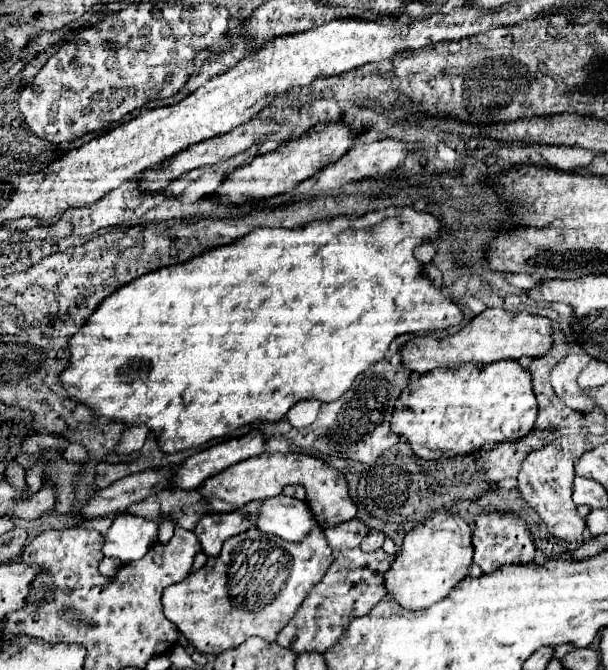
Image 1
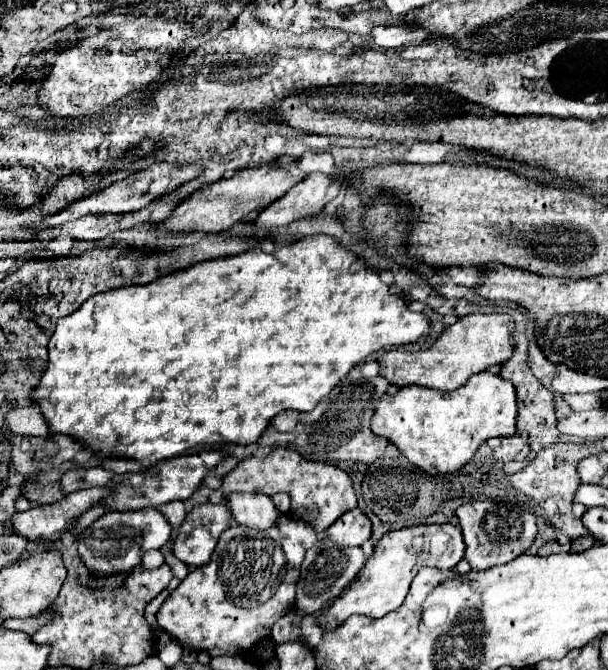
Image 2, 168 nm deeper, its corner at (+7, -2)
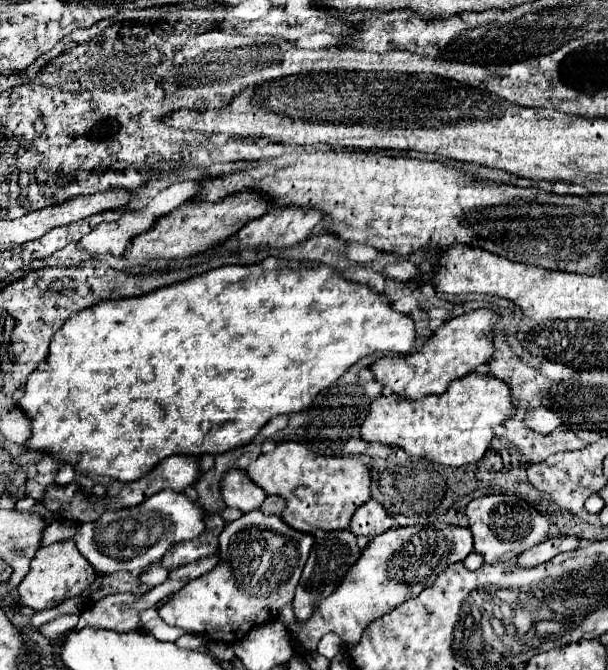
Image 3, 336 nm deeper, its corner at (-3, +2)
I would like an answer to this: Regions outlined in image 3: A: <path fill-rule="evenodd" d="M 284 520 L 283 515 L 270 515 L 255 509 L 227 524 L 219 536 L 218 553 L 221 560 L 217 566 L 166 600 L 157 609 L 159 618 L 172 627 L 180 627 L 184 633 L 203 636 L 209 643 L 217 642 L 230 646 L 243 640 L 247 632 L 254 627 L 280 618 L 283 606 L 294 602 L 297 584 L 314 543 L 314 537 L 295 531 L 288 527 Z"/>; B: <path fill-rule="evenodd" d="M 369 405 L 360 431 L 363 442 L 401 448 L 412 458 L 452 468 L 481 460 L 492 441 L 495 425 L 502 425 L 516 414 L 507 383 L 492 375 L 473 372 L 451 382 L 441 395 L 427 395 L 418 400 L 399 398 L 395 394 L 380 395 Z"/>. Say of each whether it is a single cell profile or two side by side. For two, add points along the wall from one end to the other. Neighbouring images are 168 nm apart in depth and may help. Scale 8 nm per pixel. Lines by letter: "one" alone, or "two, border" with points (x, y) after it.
A: one
B: one

